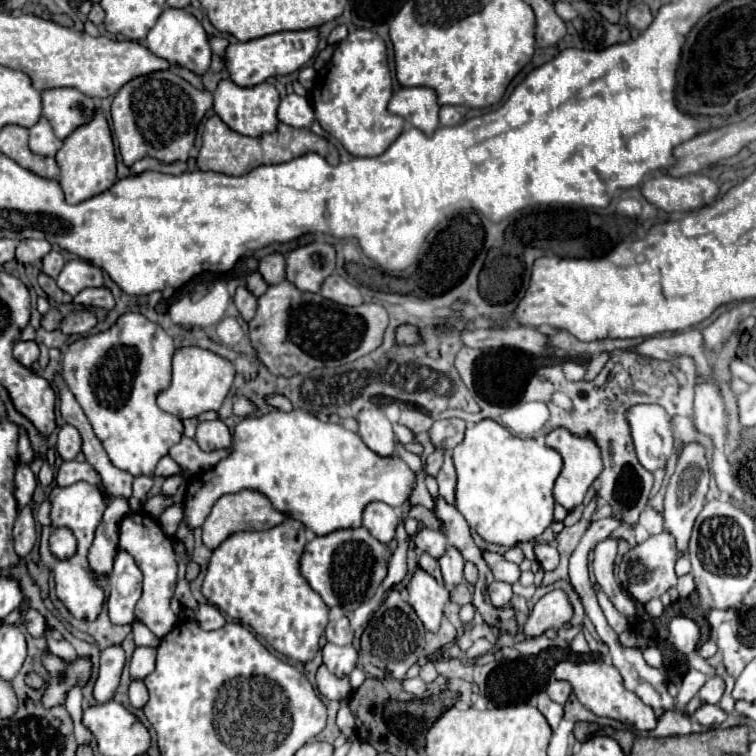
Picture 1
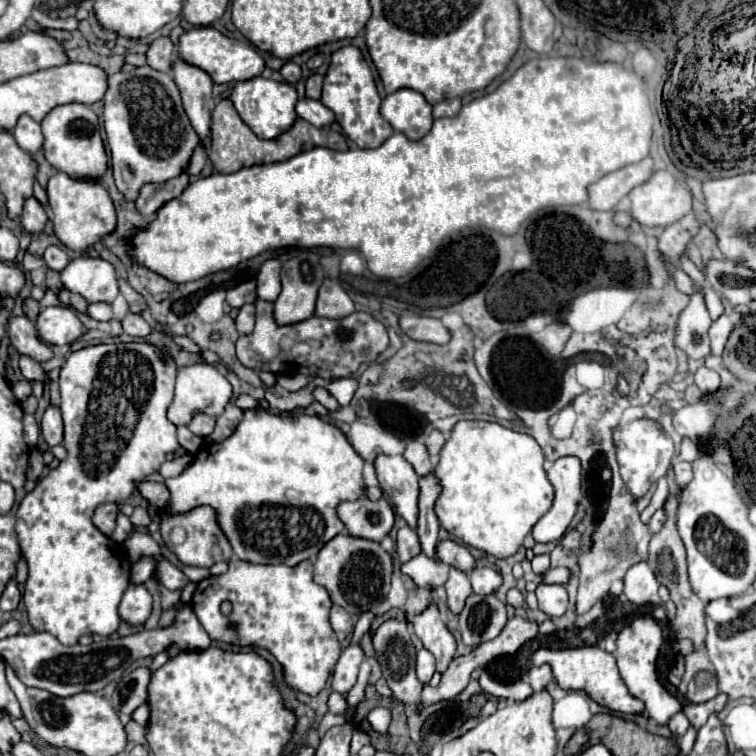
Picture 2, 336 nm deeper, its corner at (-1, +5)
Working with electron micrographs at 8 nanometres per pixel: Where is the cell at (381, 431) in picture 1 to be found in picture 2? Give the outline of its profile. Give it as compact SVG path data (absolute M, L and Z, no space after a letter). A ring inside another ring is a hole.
M376 455L376 477L384 495L394 503L398 515L406 519L410 527L416 527L418 519L418 475L402 455Z

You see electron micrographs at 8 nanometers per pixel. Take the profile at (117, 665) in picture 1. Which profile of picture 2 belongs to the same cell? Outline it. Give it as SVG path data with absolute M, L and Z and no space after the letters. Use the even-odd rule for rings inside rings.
M130 583L130 587L126 589L126 593L122 597L122 603L118 607L122 621L128 623L130 627L142 625L148 619L150 611L152 611L152 597L146 591L146 587Z

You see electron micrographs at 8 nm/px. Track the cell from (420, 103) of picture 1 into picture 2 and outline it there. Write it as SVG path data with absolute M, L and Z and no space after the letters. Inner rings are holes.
M398 89L380 105L382 117L394 127L394 131L404 133L408 139L422 139L434 123L432 105L412 89Z

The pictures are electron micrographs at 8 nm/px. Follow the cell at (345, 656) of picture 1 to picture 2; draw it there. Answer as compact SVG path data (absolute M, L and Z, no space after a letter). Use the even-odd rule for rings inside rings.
M348 645L342 649L342 655L332 673L332 689L338 693L348 693L358 677L358 667L364 659L360 645Z

